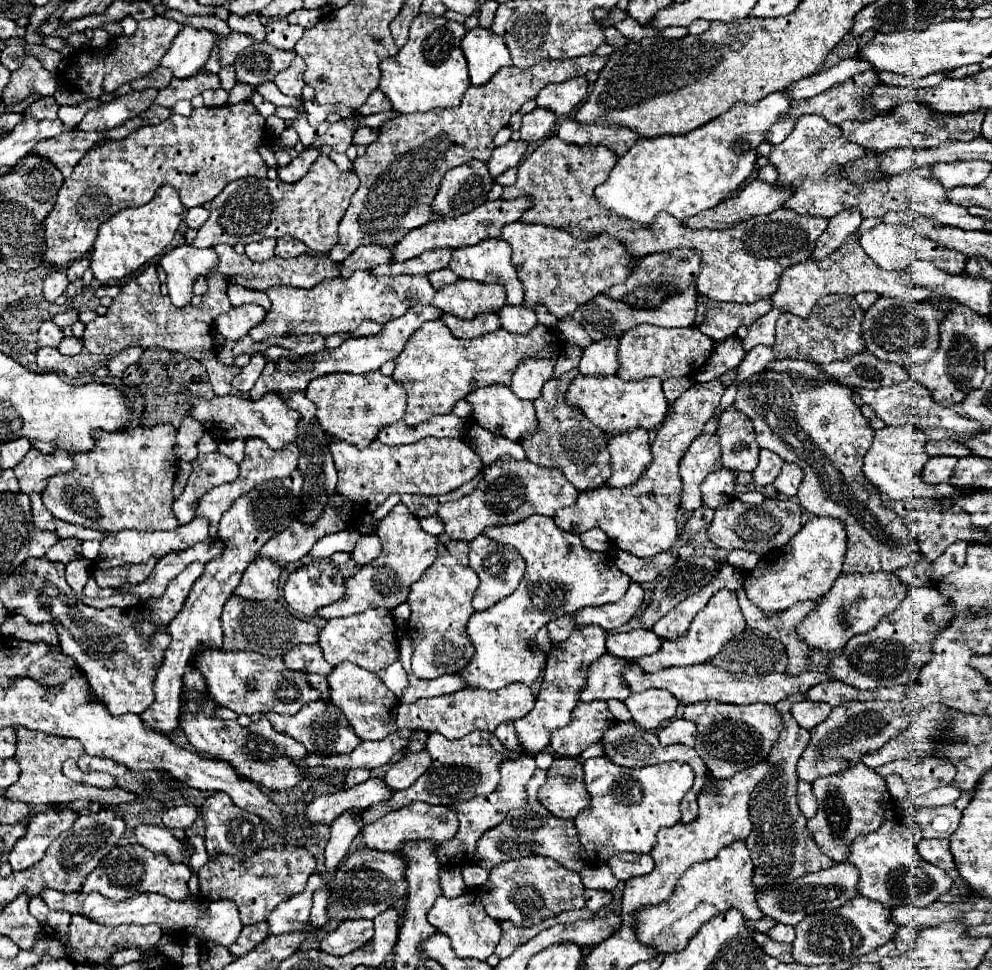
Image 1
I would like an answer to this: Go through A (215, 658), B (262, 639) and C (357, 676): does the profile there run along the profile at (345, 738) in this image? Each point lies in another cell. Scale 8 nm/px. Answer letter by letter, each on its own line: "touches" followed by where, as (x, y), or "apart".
A: touches (296, 712)
B: apart
C: touches (346, 719)

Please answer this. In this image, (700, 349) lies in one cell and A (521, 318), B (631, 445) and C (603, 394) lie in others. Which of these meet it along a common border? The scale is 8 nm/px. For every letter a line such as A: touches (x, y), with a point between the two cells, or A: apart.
A: apart
B: apart
C: touches (638, 379)

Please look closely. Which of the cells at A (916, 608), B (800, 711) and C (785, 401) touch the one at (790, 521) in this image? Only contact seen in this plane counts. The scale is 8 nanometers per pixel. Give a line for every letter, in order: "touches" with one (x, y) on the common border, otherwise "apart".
A: apart
B: apart
C: touches (798, 504)

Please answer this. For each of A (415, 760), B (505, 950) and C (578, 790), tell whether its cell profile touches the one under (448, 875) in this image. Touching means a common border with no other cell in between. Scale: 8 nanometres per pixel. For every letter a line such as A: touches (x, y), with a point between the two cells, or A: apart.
A: apart
B: apart
C: apart

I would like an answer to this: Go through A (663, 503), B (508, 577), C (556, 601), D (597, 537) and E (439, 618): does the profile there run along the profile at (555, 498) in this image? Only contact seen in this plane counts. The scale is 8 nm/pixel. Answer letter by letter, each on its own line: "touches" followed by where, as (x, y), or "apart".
A: touches (566, 506)
B: touches (475, 537)
C: touches (517, 521)
D: apart
E: touches (455, 538)

